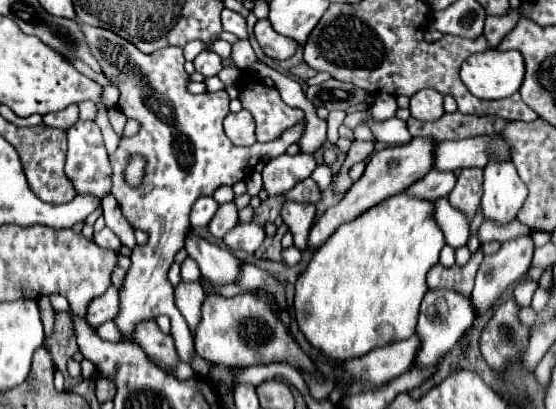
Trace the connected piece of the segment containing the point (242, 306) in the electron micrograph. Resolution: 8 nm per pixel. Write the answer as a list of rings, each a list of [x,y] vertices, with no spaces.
[[[262,291],[258,295],[248,293],[248,295],[238,295],[232,299],[206,297],[202,305],[202,321],[194,337],[196,353],[206,361],[212,361],[216,365],[228,365],[228,367],[290,363],[292,367],[314,371],[314,363],[298,347],[298,343],[288,335],[288,329],[280,323],[280,319],[268,307],[268,301],[276,305],[274,297]]]

